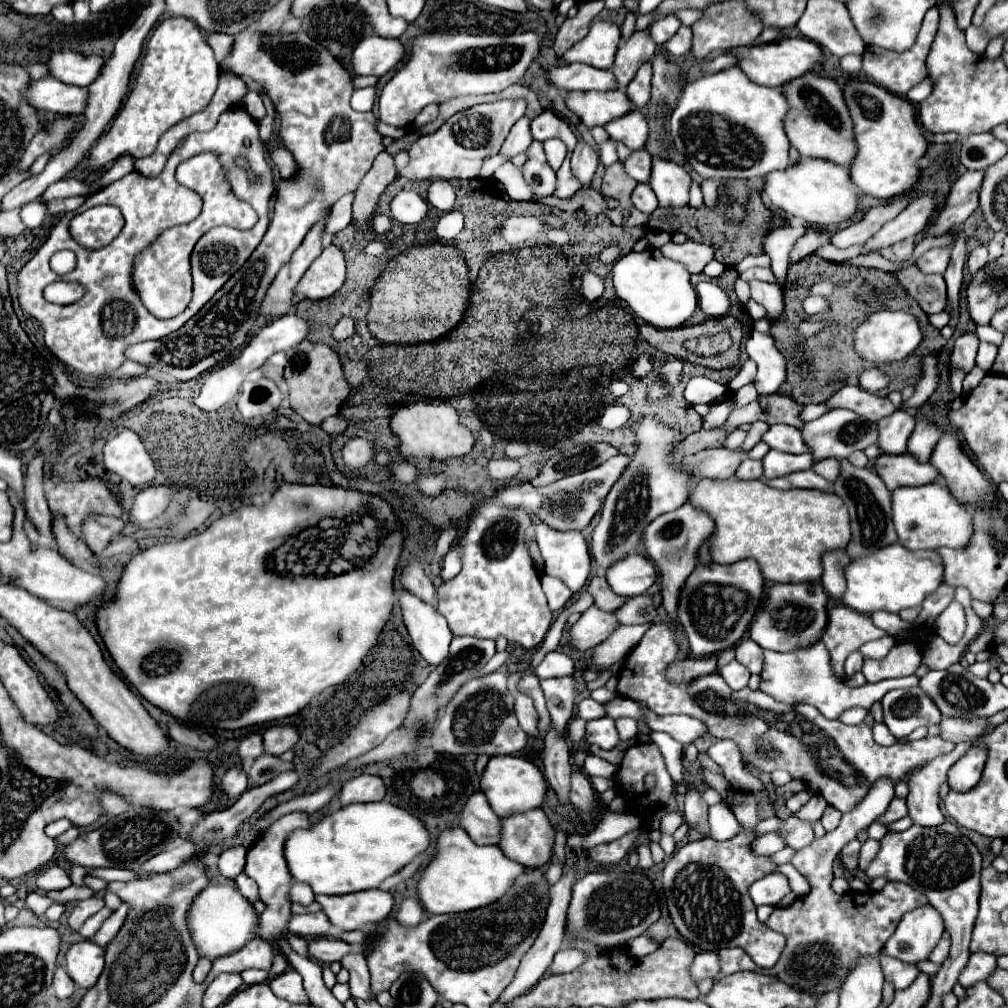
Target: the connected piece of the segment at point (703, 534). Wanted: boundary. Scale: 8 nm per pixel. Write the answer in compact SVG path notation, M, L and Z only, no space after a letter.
M687 501L685 505L681 505L675 511L663 513L659 515L655 521L651 521L645 531L643 531L643 547L645 553L649 555L649 559L655 563L659 575L661 575L661 595L663 595L663 607L669 613L671 621L677 621L675 617L675 605L677 605L677 595L679 595L679 585L683 585L683 581L691 575L691 571L695 569L697 563L697 553L699 553L699 545L707 539L707 535L713 533L713 521L691 507L691 503Z

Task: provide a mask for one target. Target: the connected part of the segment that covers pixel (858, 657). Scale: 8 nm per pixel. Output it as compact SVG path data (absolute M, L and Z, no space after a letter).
M853 651L845 661L845 675L851 677L853 673L861 671L861 665L863 665L863 655L859 651Z

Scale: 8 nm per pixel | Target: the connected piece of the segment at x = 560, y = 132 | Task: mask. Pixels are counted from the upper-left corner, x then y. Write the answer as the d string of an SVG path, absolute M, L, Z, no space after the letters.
M543 111L541 115L537 115L531 121L531 133L535 141L547 141L547 139L561 139L567 145L567 151L571 153L577 137L573 135L573 131L564 119L559 119L555 113L551 111Z

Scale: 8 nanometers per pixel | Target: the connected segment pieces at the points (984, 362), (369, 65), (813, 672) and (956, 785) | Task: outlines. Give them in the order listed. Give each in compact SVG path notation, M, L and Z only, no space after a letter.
M981 343L979 345L979 353L977 353L977 365L985 371L991 369L993 361L995 361L995 355L997 355L997 347L991 345L991 343Z
M363 35L351 53L353 75L385 75L405 59L405 47L399 39Z
M817 641L805 649L795 649L787 653L777 653L777 651L765 651L763 653L763 671L761 671L761 685L759 689L767 695L771 695L775 701L787 703L787 705L797 705L797 703L807 703L819 709L819 713L827 719L837 719L845 709L851 707L865 707L871 709L875 701L881 701L885 693L893 689L903 689L903 687L913 687L917 685L919 679L915 675L911 677L901 677L901 679L887 679L879 683L865 683L861 687L847 687L843 679L839 679L831 667L831 657L827 653L827 647L823 641Z
M971 747L967 751L967 755L963 759L959 759L951 769L949 769L949 789L957 791L957 793L967 793L971 791L979 779L981 779L981 771L985 765L987 753L983 753L983 749Z

